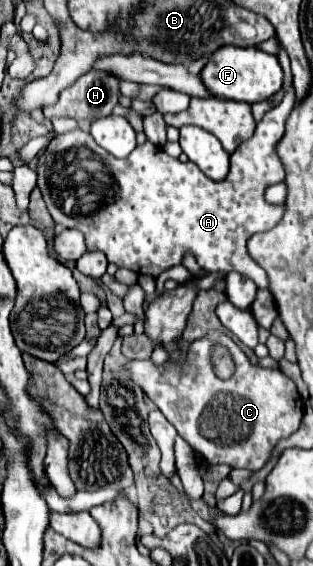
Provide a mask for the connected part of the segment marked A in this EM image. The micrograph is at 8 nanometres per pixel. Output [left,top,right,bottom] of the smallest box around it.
[38,70,294,288]

